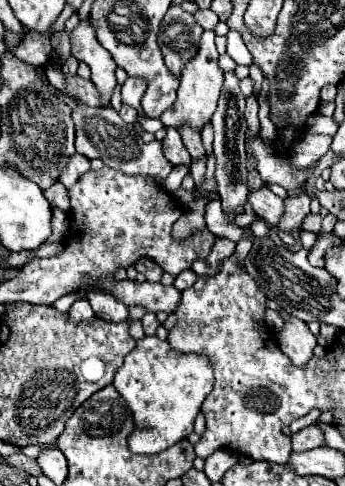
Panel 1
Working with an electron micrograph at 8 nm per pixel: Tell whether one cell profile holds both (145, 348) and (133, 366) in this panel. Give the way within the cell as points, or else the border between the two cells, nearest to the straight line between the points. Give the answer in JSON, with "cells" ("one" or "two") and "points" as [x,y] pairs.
{"cells":"one","points":[[136,368]]}

